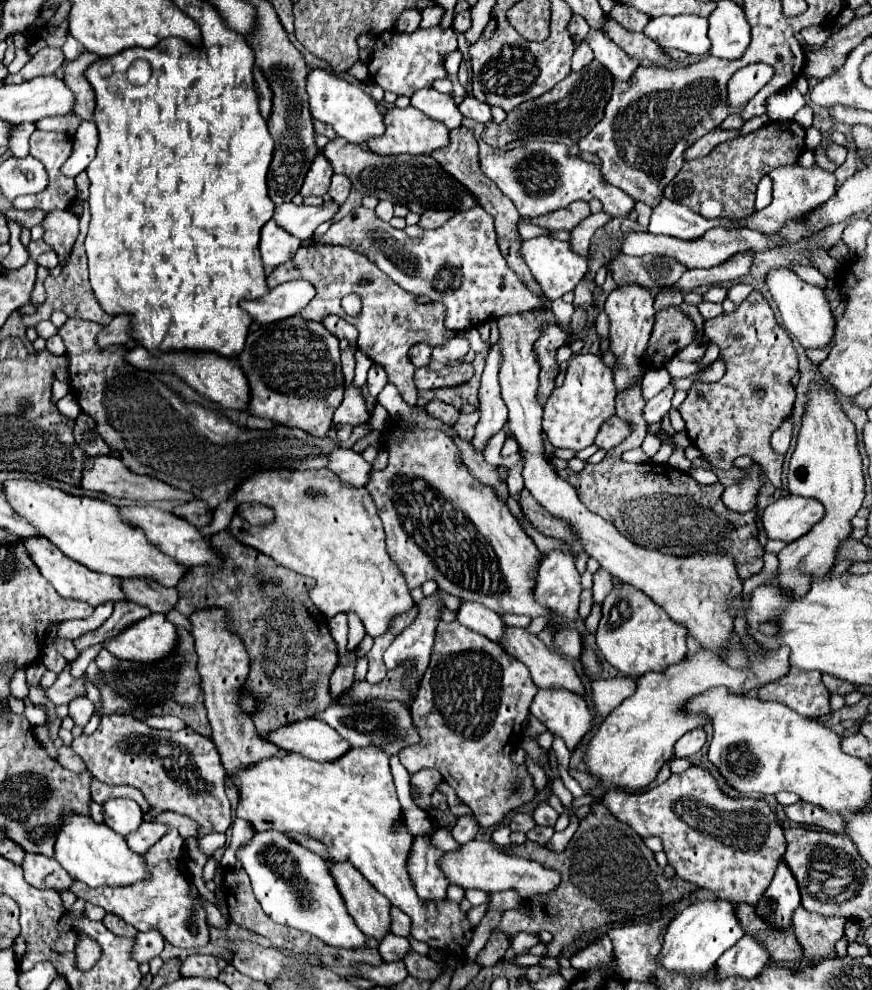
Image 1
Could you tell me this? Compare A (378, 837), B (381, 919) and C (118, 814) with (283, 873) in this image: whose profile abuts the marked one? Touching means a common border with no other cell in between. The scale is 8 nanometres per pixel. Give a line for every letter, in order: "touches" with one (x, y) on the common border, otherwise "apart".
A: touches (271, 829)
B: touches (343, 900)
C: apart

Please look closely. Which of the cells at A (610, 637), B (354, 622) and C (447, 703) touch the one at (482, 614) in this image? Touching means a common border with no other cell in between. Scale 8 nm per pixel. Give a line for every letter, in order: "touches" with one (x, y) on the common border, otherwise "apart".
A: apart
B: apart
C: touches (476, 631)

